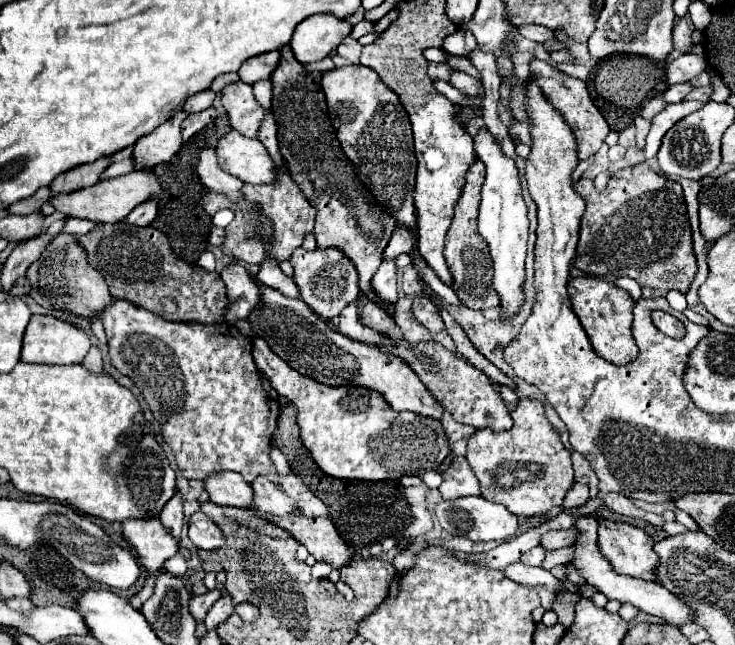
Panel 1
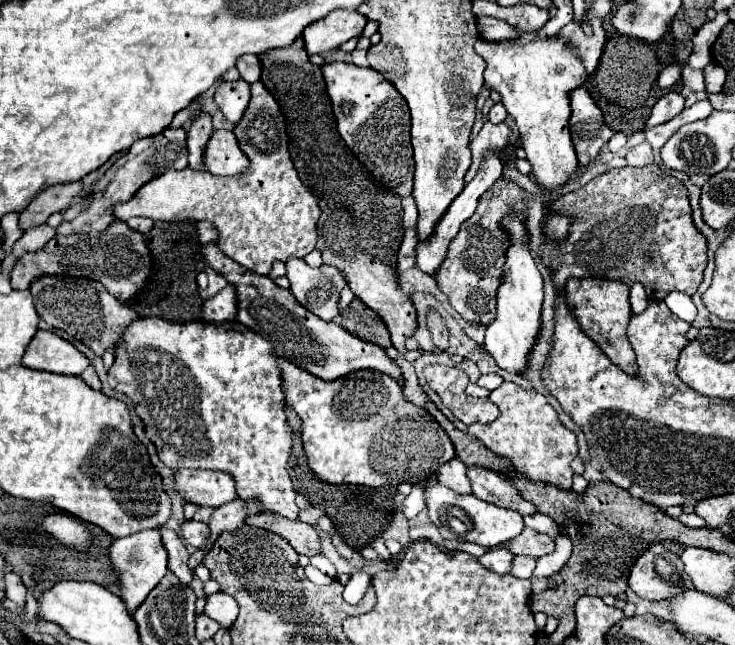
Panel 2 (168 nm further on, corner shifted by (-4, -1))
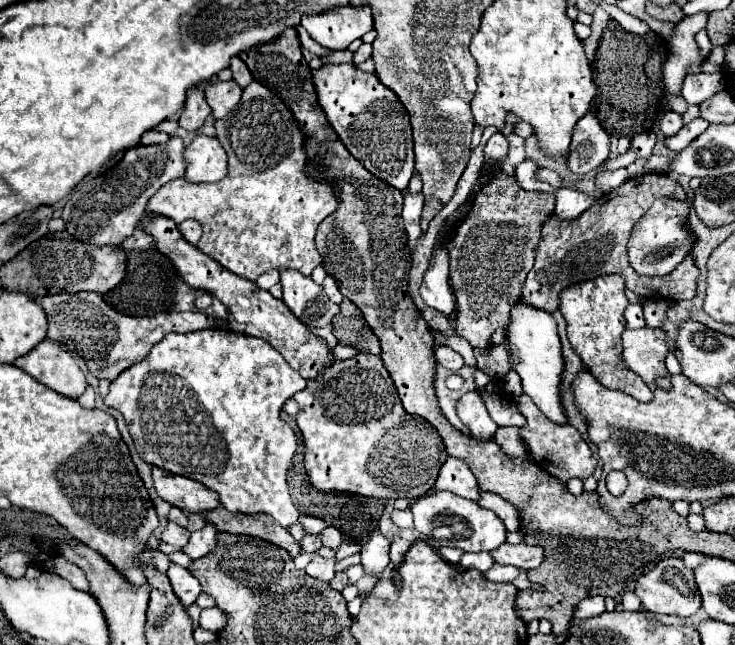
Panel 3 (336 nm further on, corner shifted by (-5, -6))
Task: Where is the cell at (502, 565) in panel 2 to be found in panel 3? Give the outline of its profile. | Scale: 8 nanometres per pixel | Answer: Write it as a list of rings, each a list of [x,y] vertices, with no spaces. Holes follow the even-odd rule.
[[[468,552],[468,554],[462,554],[462,560],[460,560],[460,566],[470,570],[480,570],[480,572],[486,572],[490,566],[494,564],[490,552]]]

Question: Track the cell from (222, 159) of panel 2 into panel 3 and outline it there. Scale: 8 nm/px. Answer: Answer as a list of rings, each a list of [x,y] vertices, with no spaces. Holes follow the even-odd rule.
[[[196,136],[184,148],[188,182],[216,182],[226,176],[226,152],[216,138]]]

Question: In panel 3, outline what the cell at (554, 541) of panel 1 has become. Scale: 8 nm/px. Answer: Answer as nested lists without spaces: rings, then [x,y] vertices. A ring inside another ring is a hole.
[[[500,544],[494,552],[490,552],[494,562],[498,564],[510,564],[520,570],[532,570],[542,564],[544,552],[538,546],[528,546],[528,544]]]

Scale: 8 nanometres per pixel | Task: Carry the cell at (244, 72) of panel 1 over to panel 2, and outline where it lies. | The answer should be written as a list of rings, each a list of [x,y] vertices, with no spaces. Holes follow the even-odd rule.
[[[243,55],[239,61],[237,61],[237,69],[241,73],[241,79],[247,81],[247,83],[255,83],[261,79],[261,61],[257,55]]]

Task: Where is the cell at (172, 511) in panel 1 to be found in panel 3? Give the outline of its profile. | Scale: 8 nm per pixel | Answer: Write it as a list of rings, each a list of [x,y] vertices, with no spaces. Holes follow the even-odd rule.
[[[170,564],[166,574],[168,574],[174,594],[178,596],[182,606],[190,608],[196,602],[196,598],[200,596],[200,582],[186,568],[182,568],[178,564]]]

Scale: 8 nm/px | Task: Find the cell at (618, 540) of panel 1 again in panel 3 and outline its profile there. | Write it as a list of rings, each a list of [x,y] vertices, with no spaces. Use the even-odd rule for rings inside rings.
[[[664,558],[654,566],[654,570],[650,570],[642,578],[638,578],[636,594],[642,600],[642,606],[648,612],[656,612],[656,614],[688,618],[688,616],[696,614],[702,608],[702,598],[698,596],[694,574],[678,558]]]

